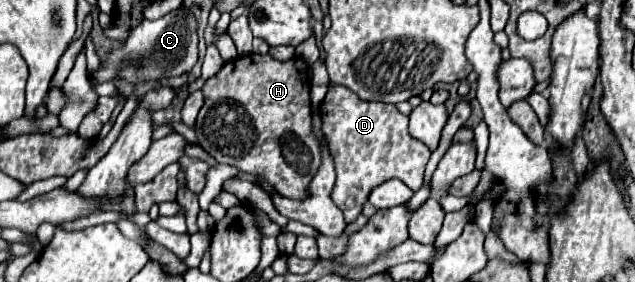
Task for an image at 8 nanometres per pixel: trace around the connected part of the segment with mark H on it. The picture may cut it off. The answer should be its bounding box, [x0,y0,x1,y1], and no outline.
[196,56,322,198]

